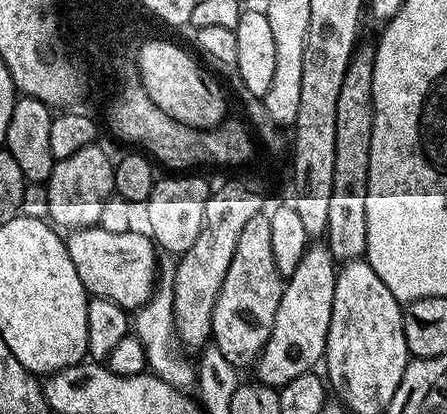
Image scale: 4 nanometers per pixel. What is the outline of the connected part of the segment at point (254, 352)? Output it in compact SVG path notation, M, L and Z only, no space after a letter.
M267 215L250 219L250 223L242 227L238 247L234 247L234 259L230 259L230 271L226 271L226 279L222 279L212 324L212 341L236 370L255 366L263 353L270 331L274 331L274 315L278 315L278 303L285 284L285 278L280 276L274 263L270 219Z

